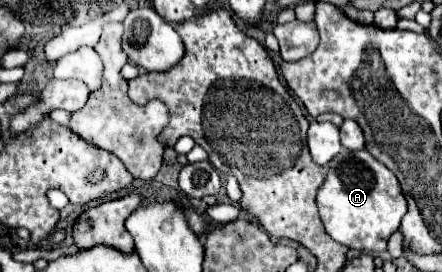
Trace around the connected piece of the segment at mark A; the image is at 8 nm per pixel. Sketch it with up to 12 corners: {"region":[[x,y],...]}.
{"region":[[342,150],[316,196],[326,232],[384,252],[402,188],[368,150]]}

